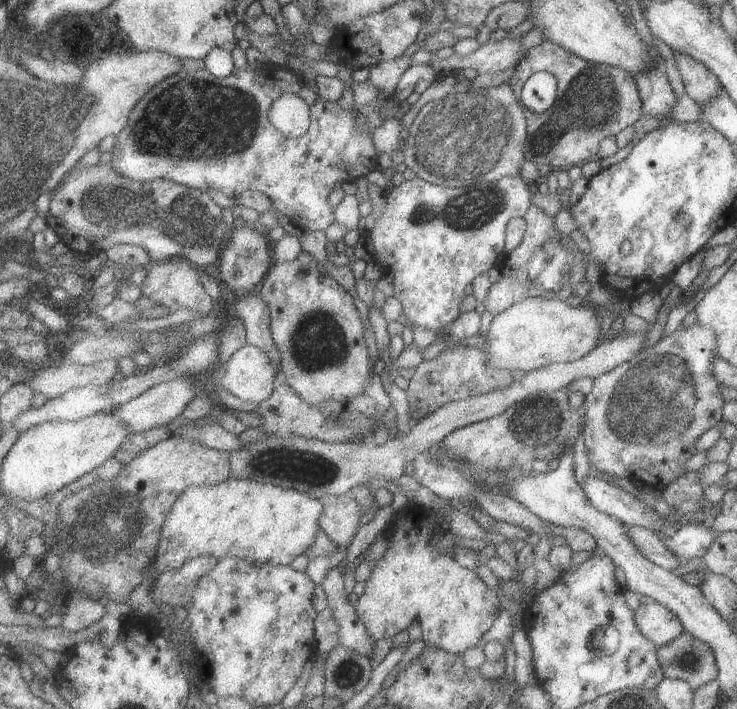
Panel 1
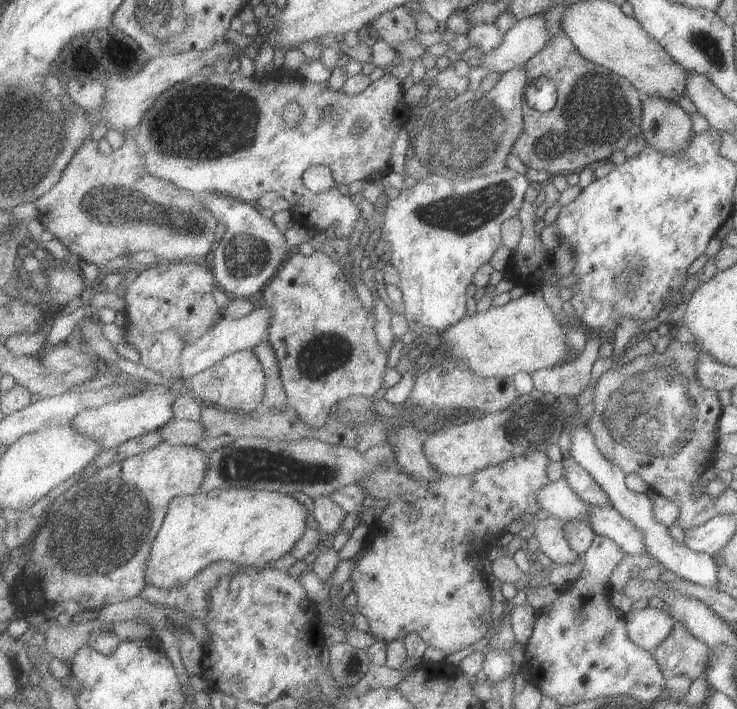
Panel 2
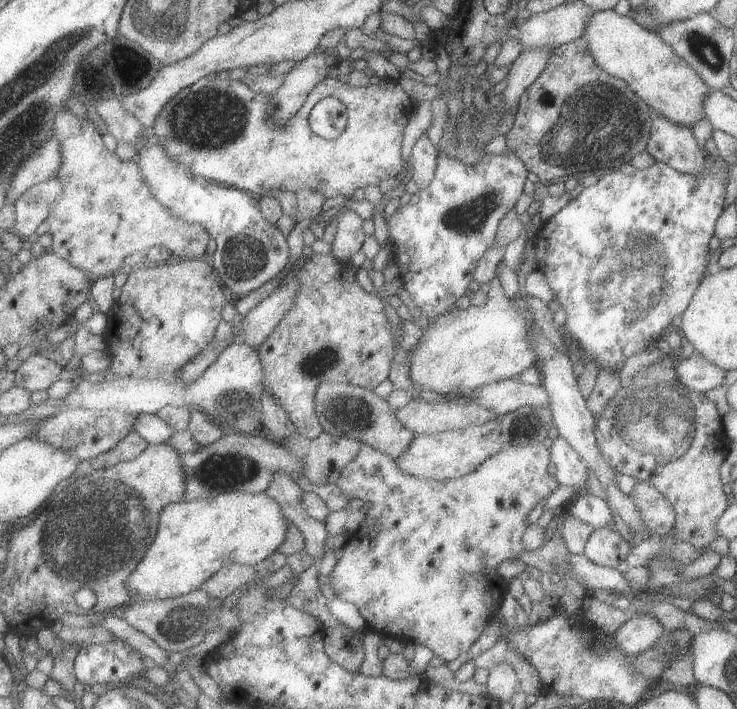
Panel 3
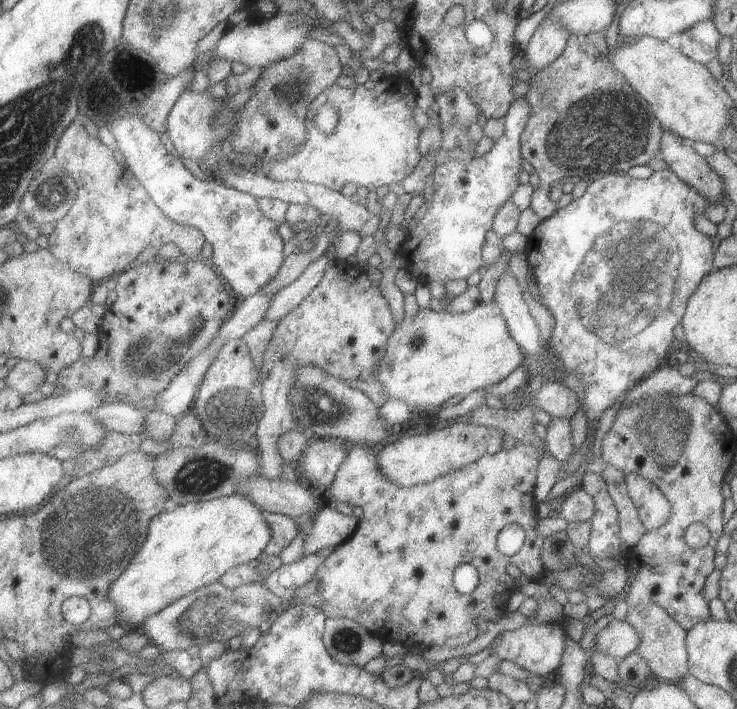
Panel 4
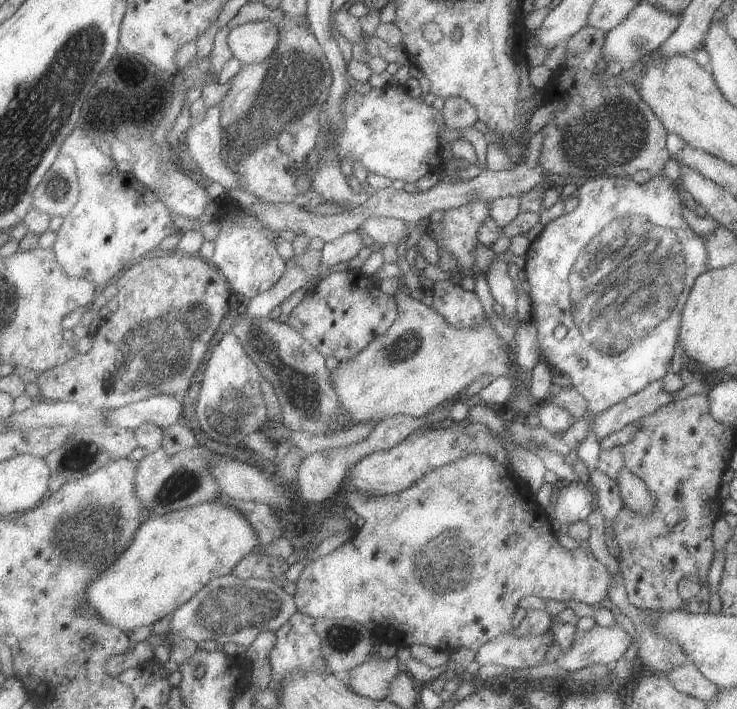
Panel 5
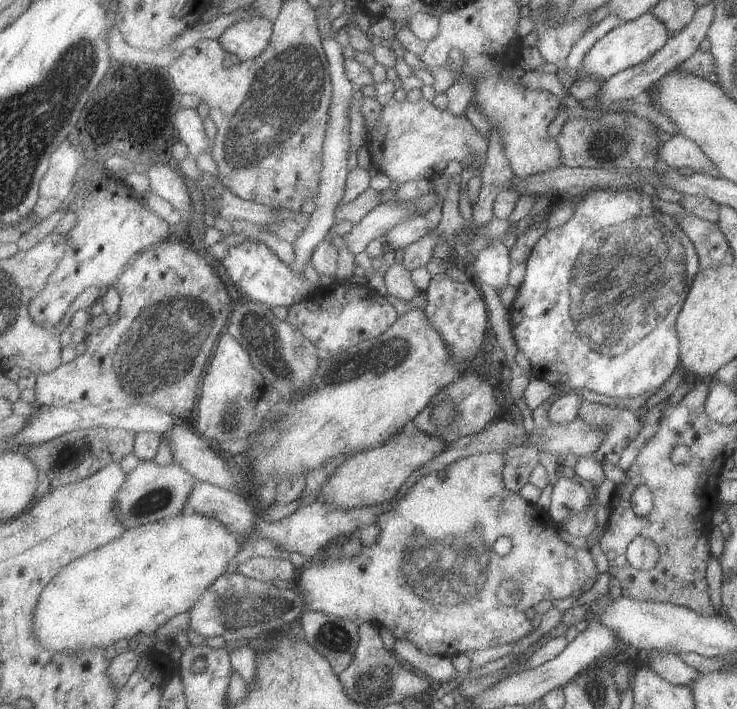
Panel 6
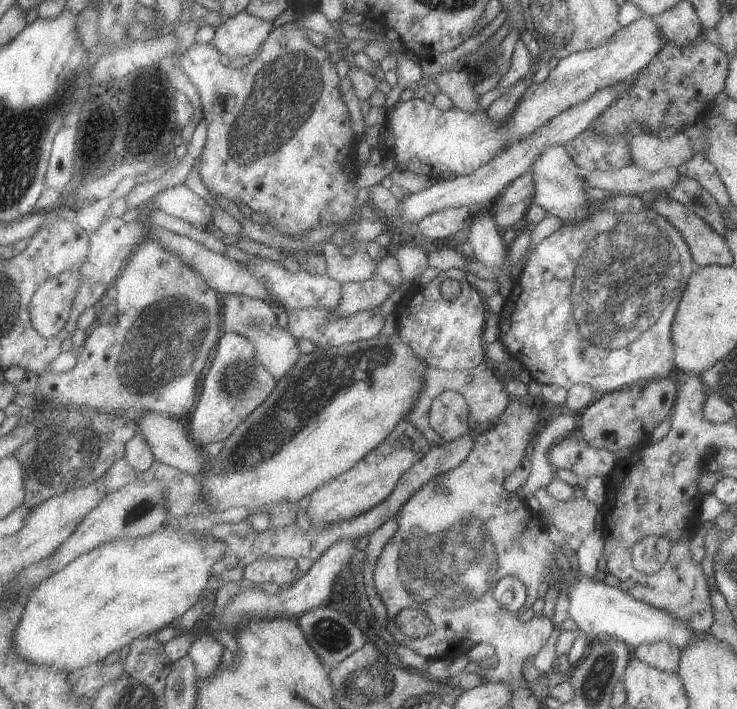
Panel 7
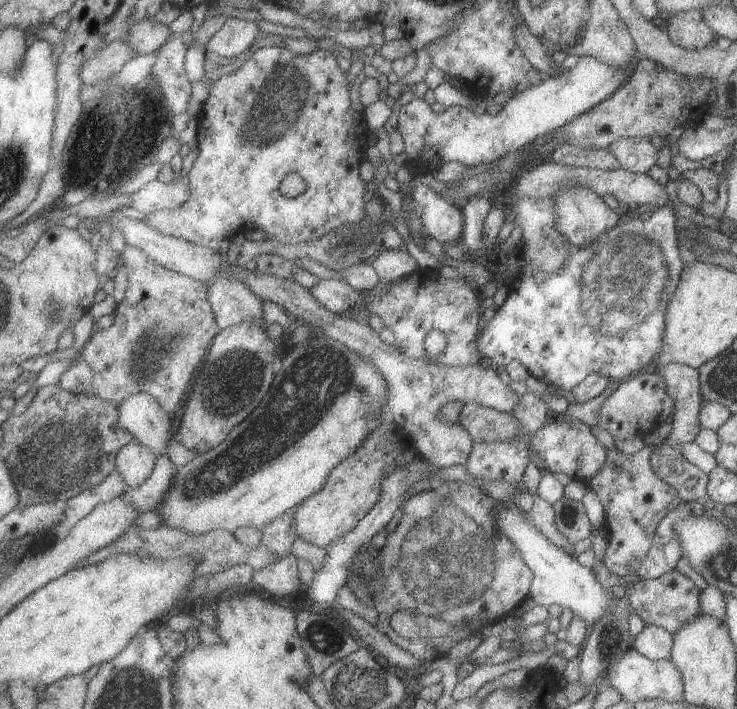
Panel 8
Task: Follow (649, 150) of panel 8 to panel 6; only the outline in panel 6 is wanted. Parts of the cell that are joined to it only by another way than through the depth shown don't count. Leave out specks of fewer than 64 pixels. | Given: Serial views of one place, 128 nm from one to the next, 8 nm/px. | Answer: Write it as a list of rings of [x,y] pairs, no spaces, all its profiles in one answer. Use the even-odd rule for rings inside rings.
[[[677,133],[671,135],[665,142],[657,146],[657,158],[665,166],[673,169],[685,167],[694,172],[705,173],[719,177],[715,164],[705,156],[705,153],[689,138]]]

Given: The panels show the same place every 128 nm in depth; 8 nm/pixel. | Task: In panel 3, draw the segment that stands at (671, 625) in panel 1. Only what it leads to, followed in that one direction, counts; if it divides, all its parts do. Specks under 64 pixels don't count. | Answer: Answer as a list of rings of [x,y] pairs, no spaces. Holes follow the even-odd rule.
[[[630,616],[612,634],[613,644],[631,657],[651,649],[663,634],[663,625],[654,616]]]

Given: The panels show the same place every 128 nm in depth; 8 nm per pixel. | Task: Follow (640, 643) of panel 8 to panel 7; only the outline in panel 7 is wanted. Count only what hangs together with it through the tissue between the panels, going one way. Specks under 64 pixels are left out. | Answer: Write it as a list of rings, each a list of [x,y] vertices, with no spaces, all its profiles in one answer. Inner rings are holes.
[[[657,640],[649,644],[639,644],[632,655],[641,662],[655,666],[661,672],[677,672],[677,662],[679,662],[679,649],[671,646],[667,640]]]

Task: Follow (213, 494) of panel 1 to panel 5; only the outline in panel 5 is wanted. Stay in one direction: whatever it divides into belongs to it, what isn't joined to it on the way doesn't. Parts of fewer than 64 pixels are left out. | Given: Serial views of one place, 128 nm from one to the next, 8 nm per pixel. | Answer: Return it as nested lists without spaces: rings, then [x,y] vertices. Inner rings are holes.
[[[206,502],[159,518],[150,518],[140,526],[136,539],[125,549],[124,554],[113,564],[109,564],[109,568],[97,580],[93,580],[87,588],[87,598],[97,616],[126,633],[133,628],[151,626],[167,614],[173,614],[181,606],[185,606],[210,580],[232,574],[237,564],[259,545],[260,536],[257,536],[256,528],[253,528],[247,516],[235,506],[223,502]]]

